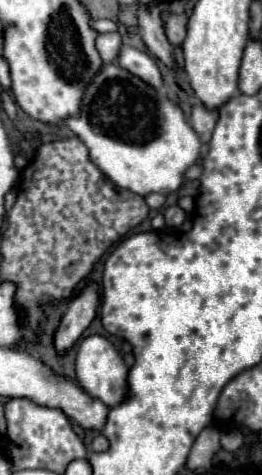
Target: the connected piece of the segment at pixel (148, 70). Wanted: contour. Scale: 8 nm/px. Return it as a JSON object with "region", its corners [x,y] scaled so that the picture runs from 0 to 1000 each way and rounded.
{"region":[[[466,93],[458,109],[450,109],[450,135],[466,143],[481,143],[489,152],[504,152],[511,160],[542,164],[557,177],[573,177],[588,185],[618,181],[611,147],[603,147],[603,139],[588,135],[588,126],[565,114],[550,114],[550,109],[534,109],[534,105],[504,101],[504,97]]]}

